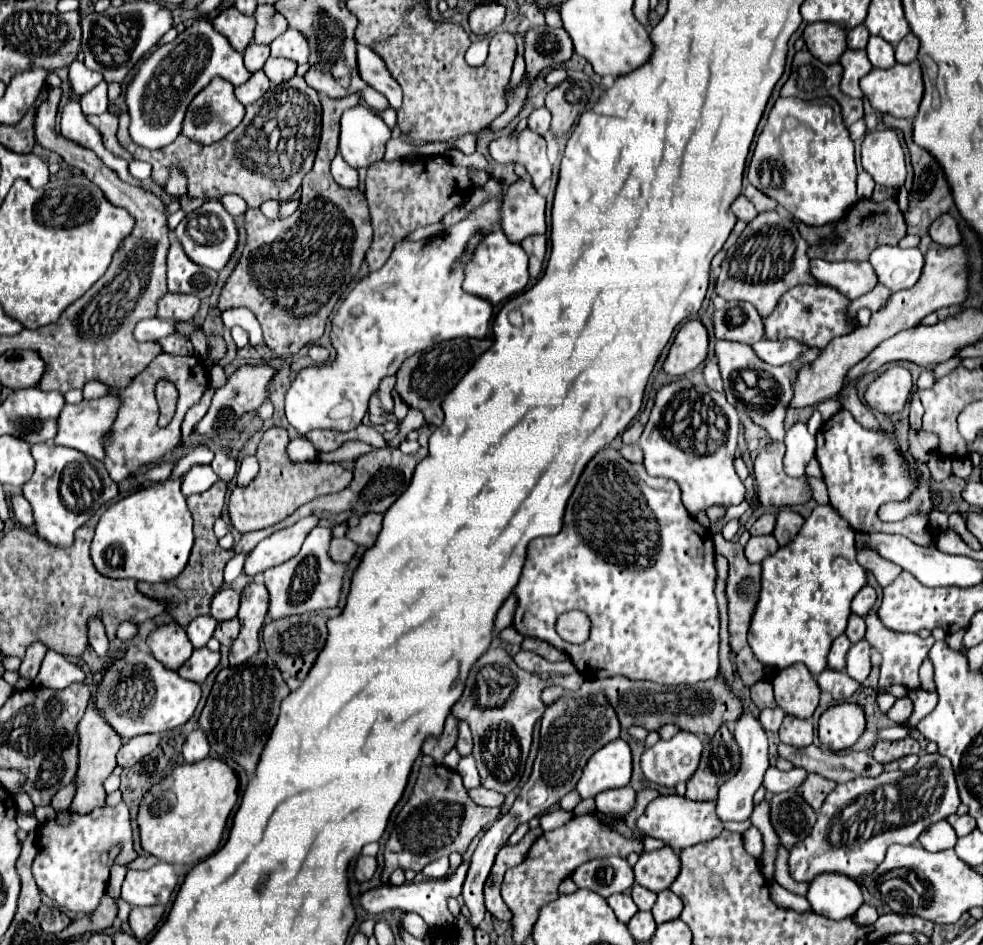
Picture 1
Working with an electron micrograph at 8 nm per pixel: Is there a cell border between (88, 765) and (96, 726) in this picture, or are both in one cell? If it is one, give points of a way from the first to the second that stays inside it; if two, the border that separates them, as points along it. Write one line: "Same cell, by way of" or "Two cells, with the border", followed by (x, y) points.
Same cell, by way of (94, 746)

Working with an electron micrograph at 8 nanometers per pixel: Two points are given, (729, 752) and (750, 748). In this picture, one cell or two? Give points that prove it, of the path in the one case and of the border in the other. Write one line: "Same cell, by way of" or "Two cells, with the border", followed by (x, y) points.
Two cells, with the border (716, 801), (720, 785), (723, 785), (727, 780), (735, 776), (742, 764), (740, 748), (733, 736), (731, 726)

